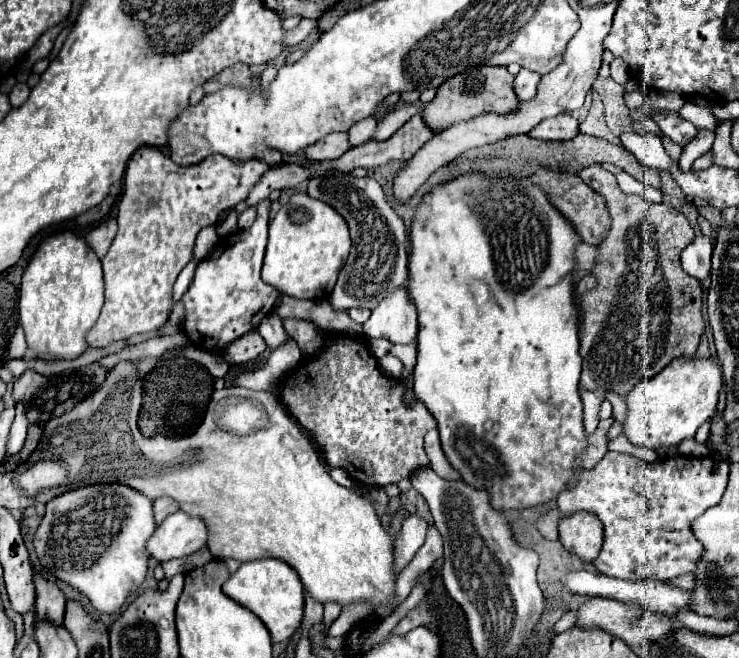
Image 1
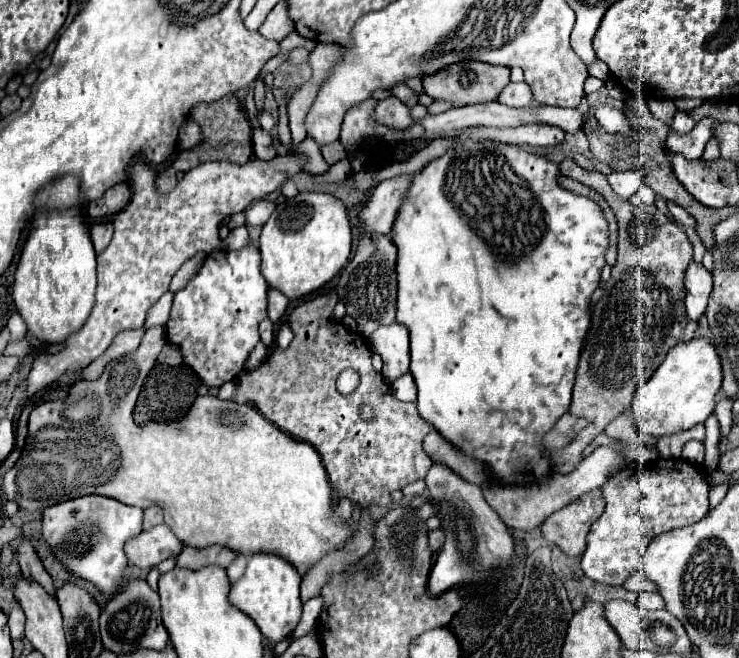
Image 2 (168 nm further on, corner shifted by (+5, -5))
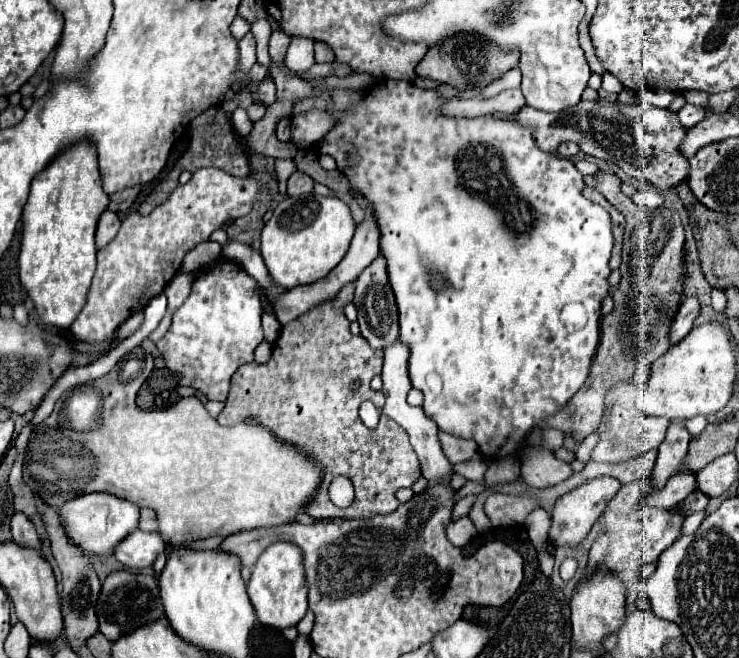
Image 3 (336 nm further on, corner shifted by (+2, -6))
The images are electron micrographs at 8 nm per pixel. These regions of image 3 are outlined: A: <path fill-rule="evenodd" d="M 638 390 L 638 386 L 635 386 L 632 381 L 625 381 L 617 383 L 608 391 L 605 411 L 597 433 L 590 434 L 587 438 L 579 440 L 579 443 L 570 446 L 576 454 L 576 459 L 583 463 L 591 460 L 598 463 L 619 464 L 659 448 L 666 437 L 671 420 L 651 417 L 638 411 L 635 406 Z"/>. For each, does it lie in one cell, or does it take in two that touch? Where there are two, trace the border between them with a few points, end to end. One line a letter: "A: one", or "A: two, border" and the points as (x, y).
A: two, border (597, 433), (598, 441), (590, 452), (590, 459)

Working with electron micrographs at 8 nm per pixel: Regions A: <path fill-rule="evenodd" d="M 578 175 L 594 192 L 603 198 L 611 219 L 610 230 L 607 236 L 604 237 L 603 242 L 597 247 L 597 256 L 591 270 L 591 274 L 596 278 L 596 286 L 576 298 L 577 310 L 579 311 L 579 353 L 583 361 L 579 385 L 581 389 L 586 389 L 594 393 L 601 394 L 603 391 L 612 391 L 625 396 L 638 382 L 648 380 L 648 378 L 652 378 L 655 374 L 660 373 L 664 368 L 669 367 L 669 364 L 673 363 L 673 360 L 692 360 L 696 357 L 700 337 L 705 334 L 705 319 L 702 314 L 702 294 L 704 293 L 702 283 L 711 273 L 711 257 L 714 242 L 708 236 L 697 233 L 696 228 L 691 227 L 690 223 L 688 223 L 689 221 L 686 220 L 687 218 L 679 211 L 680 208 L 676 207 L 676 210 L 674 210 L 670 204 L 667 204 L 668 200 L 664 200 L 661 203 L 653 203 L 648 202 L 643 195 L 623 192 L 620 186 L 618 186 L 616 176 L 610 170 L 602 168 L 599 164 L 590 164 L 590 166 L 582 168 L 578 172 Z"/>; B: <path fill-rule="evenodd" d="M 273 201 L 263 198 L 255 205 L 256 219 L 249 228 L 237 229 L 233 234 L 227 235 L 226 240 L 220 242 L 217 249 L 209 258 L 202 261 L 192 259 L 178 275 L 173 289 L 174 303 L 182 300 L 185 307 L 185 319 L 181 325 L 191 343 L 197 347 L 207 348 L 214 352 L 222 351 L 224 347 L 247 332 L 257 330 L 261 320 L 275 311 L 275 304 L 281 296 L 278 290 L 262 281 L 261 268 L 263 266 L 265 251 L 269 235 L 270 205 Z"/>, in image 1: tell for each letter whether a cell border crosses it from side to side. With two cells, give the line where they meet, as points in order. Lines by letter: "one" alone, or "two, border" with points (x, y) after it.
A: two, border (696, 232), (694, 237), (679, 252), (678, 259), (681, 267), (701, 283)
B: two, border (199, 261), (195, 267), (191, 282), (181, 295), (181, 299)

